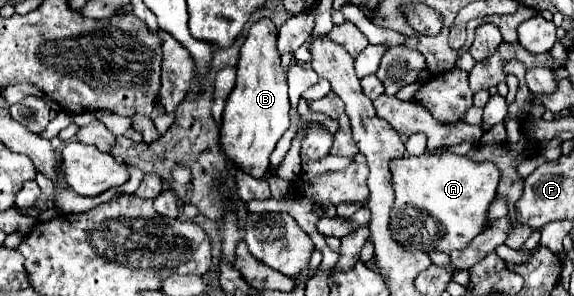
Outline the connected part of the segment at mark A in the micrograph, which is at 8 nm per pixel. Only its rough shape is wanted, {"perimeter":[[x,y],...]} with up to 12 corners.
{"perimeter":[[467,156],[391,162],[389,230],[401,212],[439,220],[437,250],[463,250],[489,228],[499,170]]}

